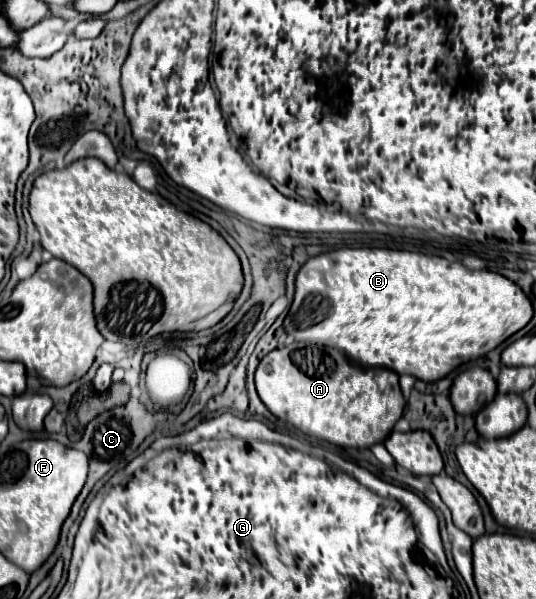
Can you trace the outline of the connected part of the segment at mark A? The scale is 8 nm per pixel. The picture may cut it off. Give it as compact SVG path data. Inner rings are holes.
M292 342L290 346L276 348L266 354L256 368L256 390L260 400L276 418L286 420L304 434L328 440L344 448L370 448L372 444L384 442L406 406L396 372L388 368L356 366L348 362L340 350L310 342Z

